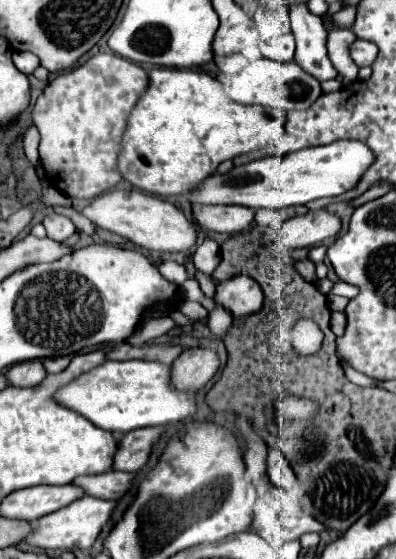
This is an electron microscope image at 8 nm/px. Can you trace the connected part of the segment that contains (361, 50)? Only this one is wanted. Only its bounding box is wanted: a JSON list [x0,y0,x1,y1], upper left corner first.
[350,39,378,67]

